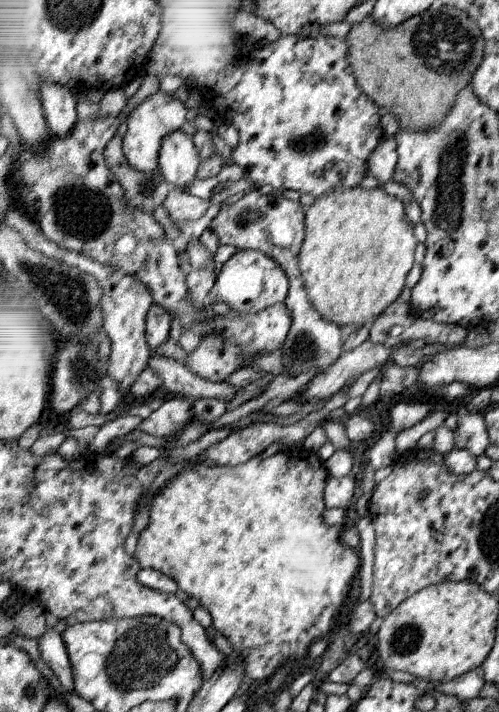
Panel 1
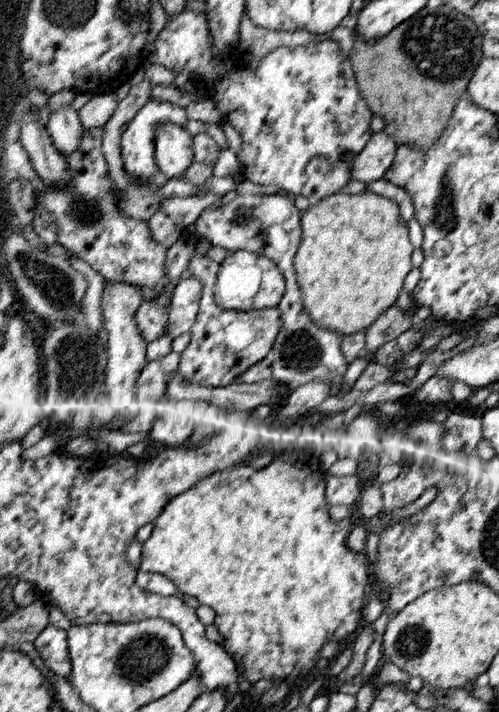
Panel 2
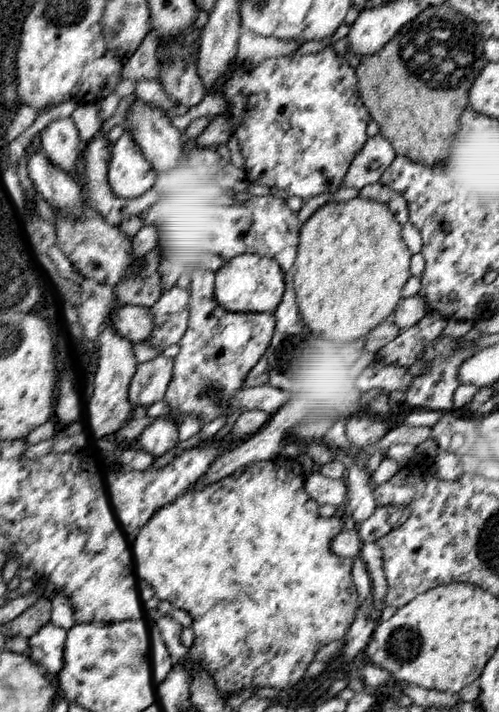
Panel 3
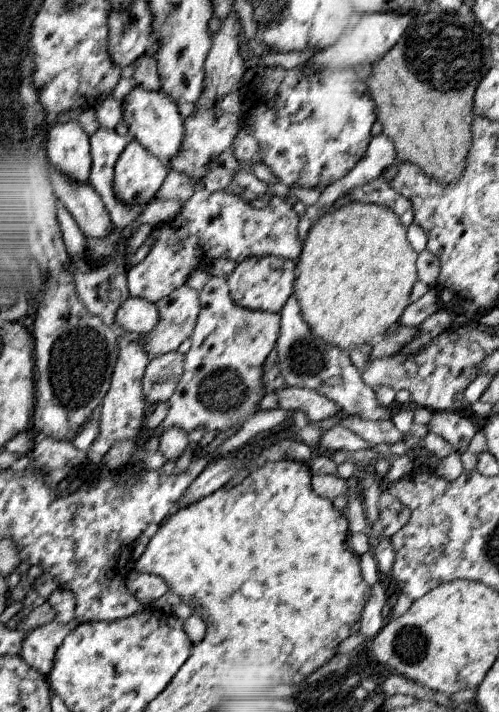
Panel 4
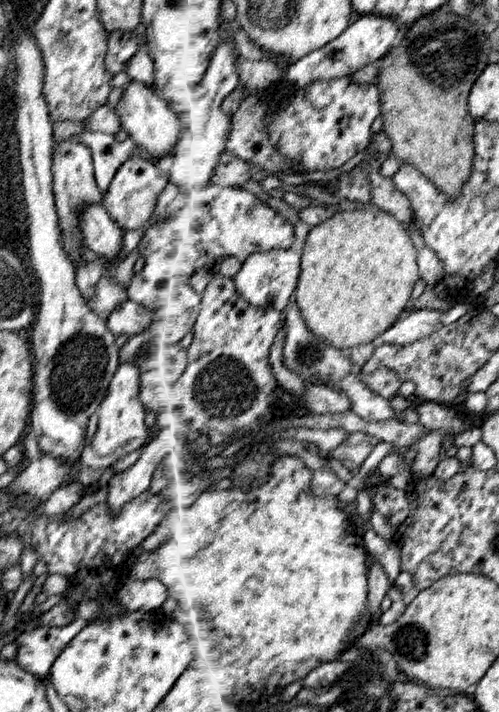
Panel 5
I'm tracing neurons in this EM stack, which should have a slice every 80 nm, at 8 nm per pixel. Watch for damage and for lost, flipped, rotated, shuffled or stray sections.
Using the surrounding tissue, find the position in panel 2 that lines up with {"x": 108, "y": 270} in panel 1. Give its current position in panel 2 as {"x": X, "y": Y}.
{"x": 104, "y": 269}

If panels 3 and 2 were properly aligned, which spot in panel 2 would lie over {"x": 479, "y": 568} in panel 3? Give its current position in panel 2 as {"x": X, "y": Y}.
{"x": 487, "y": 568}

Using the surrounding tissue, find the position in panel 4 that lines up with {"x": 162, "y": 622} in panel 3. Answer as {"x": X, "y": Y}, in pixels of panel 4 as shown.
{"x": 177, "y": 617}

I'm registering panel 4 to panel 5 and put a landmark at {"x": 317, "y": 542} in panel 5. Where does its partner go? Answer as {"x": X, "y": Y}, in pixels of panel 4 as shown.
{"x": 317, "y": 548}

